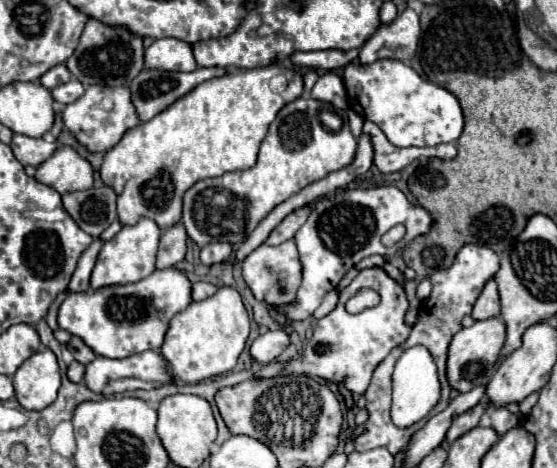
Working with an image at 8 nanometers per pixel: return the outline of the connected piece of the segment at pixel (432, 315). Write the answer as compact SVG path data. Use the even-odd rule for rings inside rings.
M465 245L461 247L461 251L457 253L455 261L451 267L447 269L437 269L429 275L429 281L433 285L433 291L429 295L429 299L425 299L421 303L421 309L419 309L419 315L417 315L417 321L415 325L411 327L411 335L405 343L423 343L423 347L431 349L431 355L433 355L433 361L437 363L437 371L439 371L439 379L441 379L441 389L443 389L443 395L437 403L437 407L431 411L431 413L439 413L447 407L447 401L449 401L449 393L451 393L451 387L447 383L447 377L445 377L445 361L447 361L447 347L453 339L453 335L461 329L461 319L465 315L471 313L473 309L473 303L477 301L479 293L483 291L485 283L489 279L495 277L495 273L499 271L499 257L495 251L491 251L489 247L485 245Z

